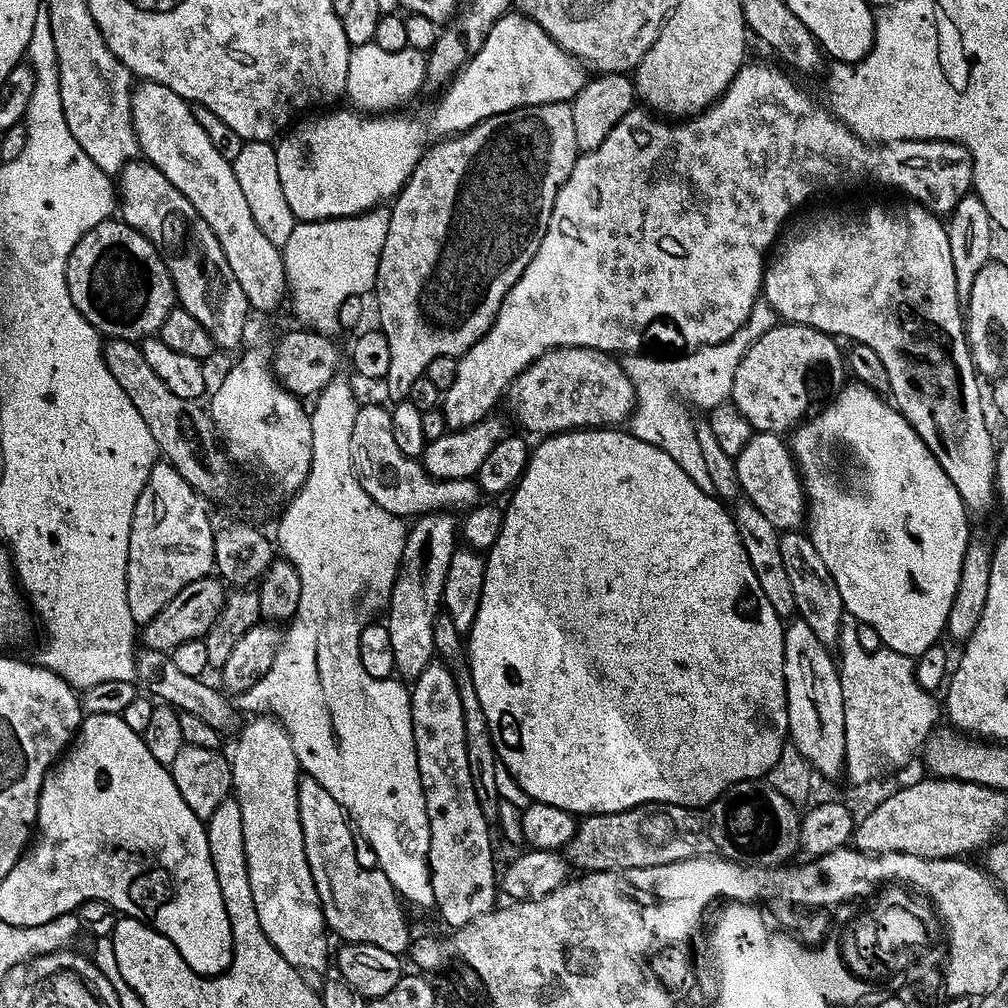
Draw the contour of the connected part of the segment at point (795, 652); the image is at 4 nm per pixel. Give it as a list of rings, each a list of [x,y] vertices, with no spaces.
[[[801,618],[784,630],[784,681],[788,699],[788,734],[791,747],[798,749],[817,773],[832,776],[841,771],[846,754],[846,718],[842,682],[837,661],[829,645],[818,640]]]

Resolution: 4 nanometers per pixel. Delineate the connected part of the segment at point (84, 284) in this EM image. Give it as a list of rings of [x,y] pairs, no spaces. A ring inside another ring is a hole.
[[[120,218],[103,220],[80,236],[67,259],[66,284],[75,308],[101,335],[108,338],[138,342],[155,335],[167,314],[177,305],[175,286],[160,251],[142,233]]]

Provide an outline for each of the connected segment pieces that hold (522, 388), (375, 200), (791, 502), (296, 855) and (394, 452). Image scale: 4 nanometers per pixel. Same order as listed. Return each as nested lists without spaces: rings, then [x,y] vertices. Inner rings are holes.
[[[558,347],[544,352],[515,379],[506,393],[517,422],[538,436],[559,434],[577,428],[618,426],[634,411],[636,394],[623,365],[611,353],[590,347]]]
[[[515,10],[509,11],[494,22],[484,44],[469,55],[464,67],[441,91],[445,92],[440,101],[428,112],[428,124],[416,116],[324,110],[289,127],[286,136],[292,140],[299,136],[304,139],[304,148],[312,155],[312,165],[308,172],[282,170],[278,174],[282,194],[286,194],[286,202],[290,202],[297,221],[357,216],[384,202],[380,200],[391,201],[405,187],[408,175],[429,147],[428,132],[432,138],[447,138],[494,114],[559,100],[571,102],[578,90],[582,90],[585,79],[585,65],[559,48],[538,22]]]
[[[753,431],[751,438],[735,456],[739,491],[777,530],[796,530],[801,527],[806,516],[806,497],[804,486],[800,483],[800,473],[796,470],[796,461],[787,443],[784,444],[775,432]]]
[[[260,714],[243,725],[240,741],[230,752],[232,761],[232,792],[242,810],[242,838],[246,846],[246,866],[250,874],[250,894],[254,894],[254,910],[258,910],[258,923],[266,938],[298,970],[298,974],[311,988],[319,989],[330,968],[330,929],[324,923],[324,911],[314,886],[314,874],[310,874],[310,862],[306,862],[306,846],[302,838],[302,822],[298,818],[298,782],[302,769],[294,754],[294,746],[280,725],[280,721],[268,714]]]
[[[385,405],[357,407],[354,430],[350,434],[350,458],[354,474],[382,510],[401,518],[415,518],[426,512],[451,510],[463,514],[481,503],[482,491],[476,478],[466,480],[433,480],[417,457],[402,454],[394,443],[391,411]]]

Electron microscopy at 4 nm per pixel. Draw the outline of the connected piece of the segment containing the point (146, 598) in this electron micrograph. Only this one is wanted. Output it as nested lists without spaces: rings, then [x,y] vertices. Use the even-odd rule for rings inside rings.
[[[157,462],[150,470],[150,478],[146,482],[146,486],[142,488],[142,494],[138,494],[138,502],[134,506],[134,518],[130,522],[130,550],[127,552],[126,562],[126,602],[129,603],[130,616],[134,618],[138,626],[143,626],[150,618],[154,618],[162,607],[166,606],[166,602],[170,602],[170,598],[174,598],[178,591],[182,590],[182,586],[190,586],[190,582],[198,582],[198,578],[209,575],[213,571],[215,562],[215,531],[214,523],[208,517],[208,508],[205,497],[201,496],[186,482],[182,475],[174,468],[172,464],[167,462]]]

